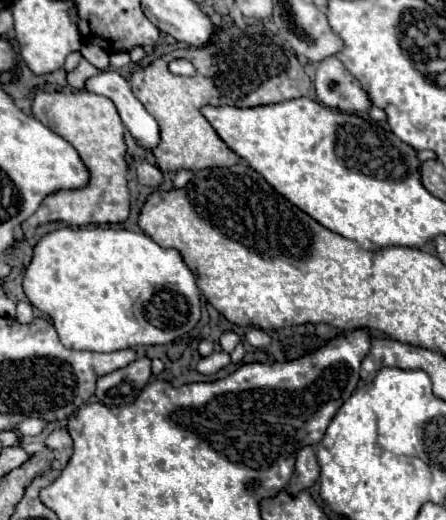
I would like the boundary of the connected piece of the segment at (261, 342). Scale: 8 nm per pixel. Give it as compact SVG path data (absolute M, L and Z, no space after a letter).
M251 328L247 332L245 340L256 349L265 349L271 343L270 336L259 328Z

